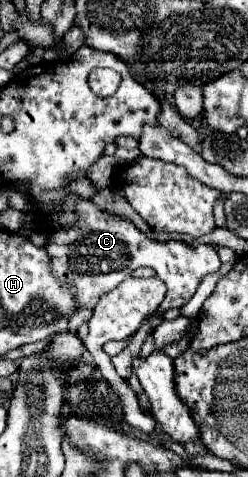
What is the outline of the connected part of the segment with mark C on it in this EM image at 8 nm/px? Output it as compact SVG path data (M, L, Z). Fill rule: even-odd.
M73 192L65 194L59 204L53 204L49 208L35 202L33 216L39 222L39 230L41 226L45 228L49 268L63 286L75 290L77 308L93 310L101 294L111 292L115 284L125 280L133 270L151 266L167 284L167 296L157 310L159 314L163 314L169 308L183 308L195 294L203 276L219 270L221 266L219 254L213 244L185 244L181 240L159 242L151 236L155 234L153 228L149 228L149 232L141 232L131 220L103 212L89 198Z

